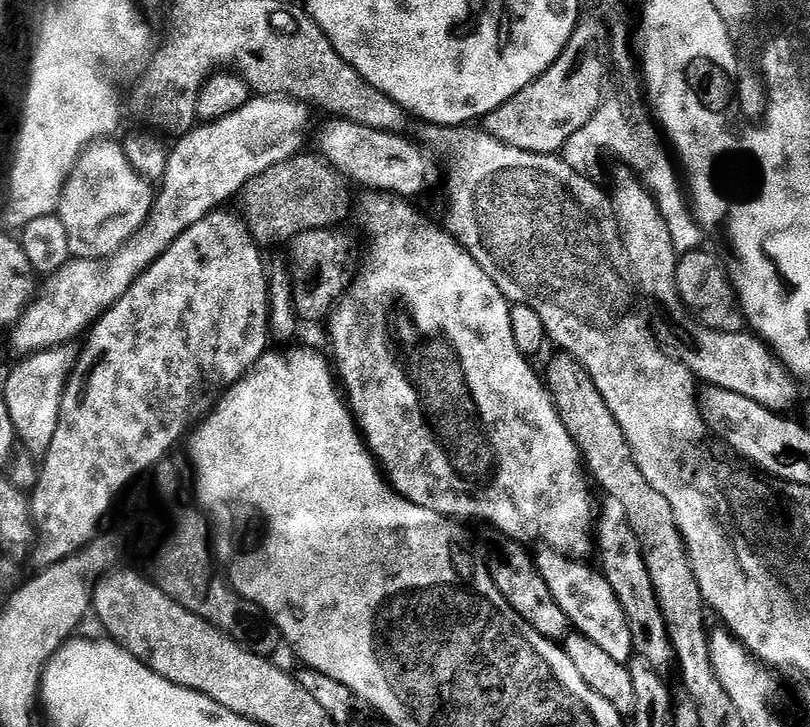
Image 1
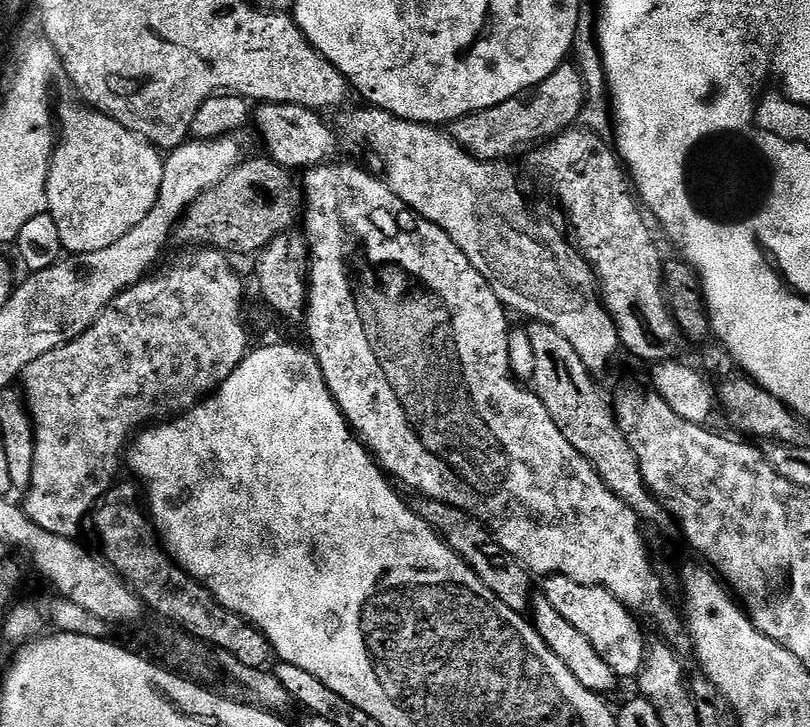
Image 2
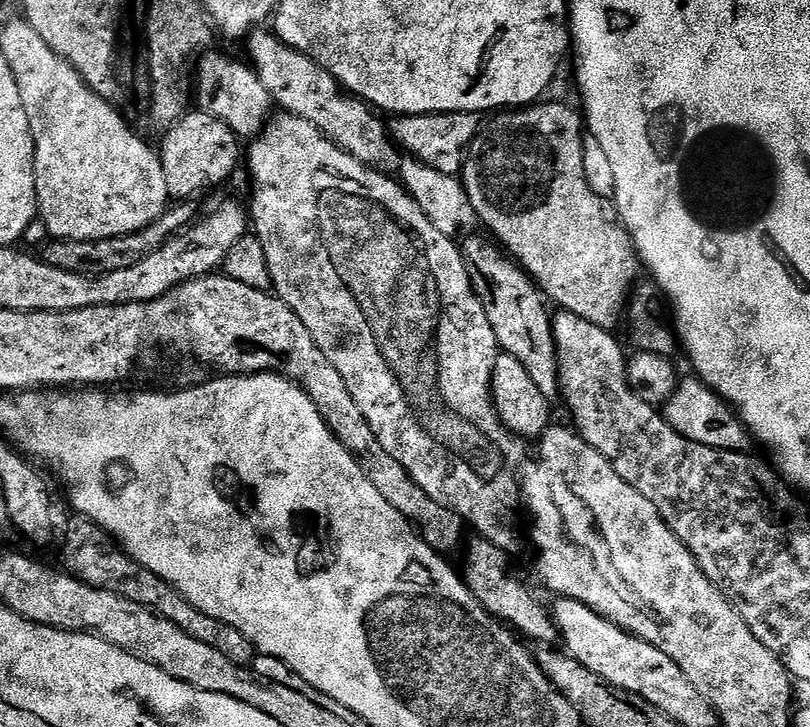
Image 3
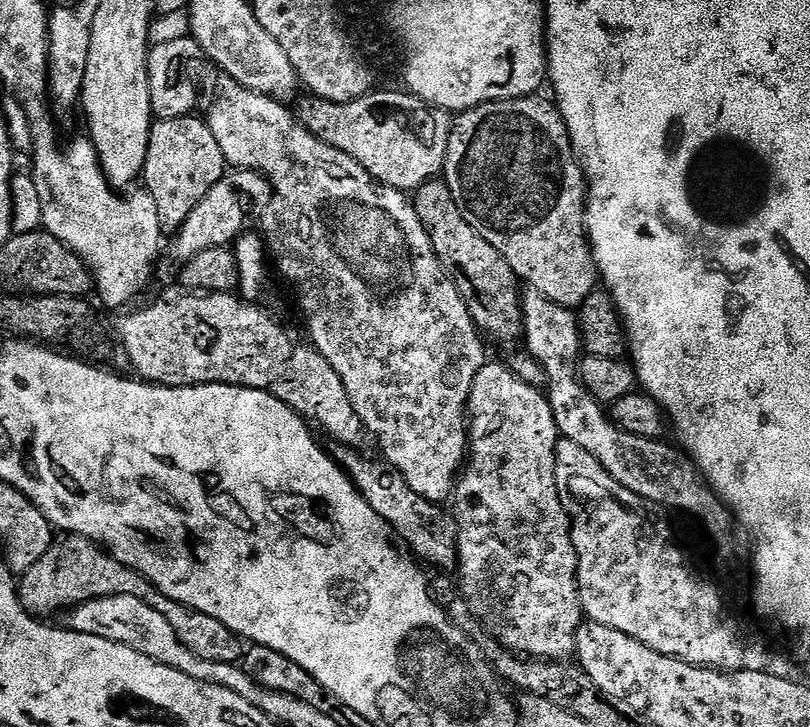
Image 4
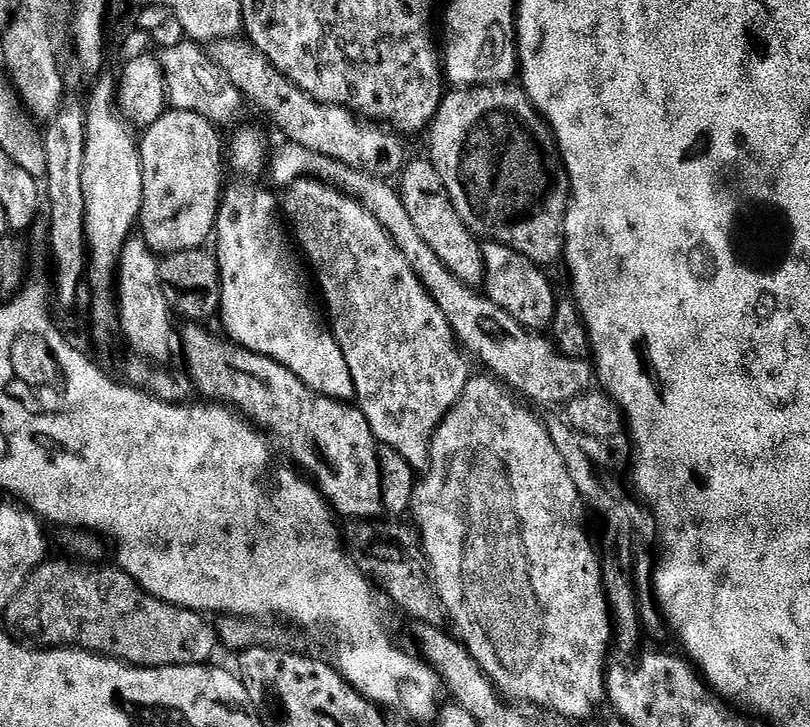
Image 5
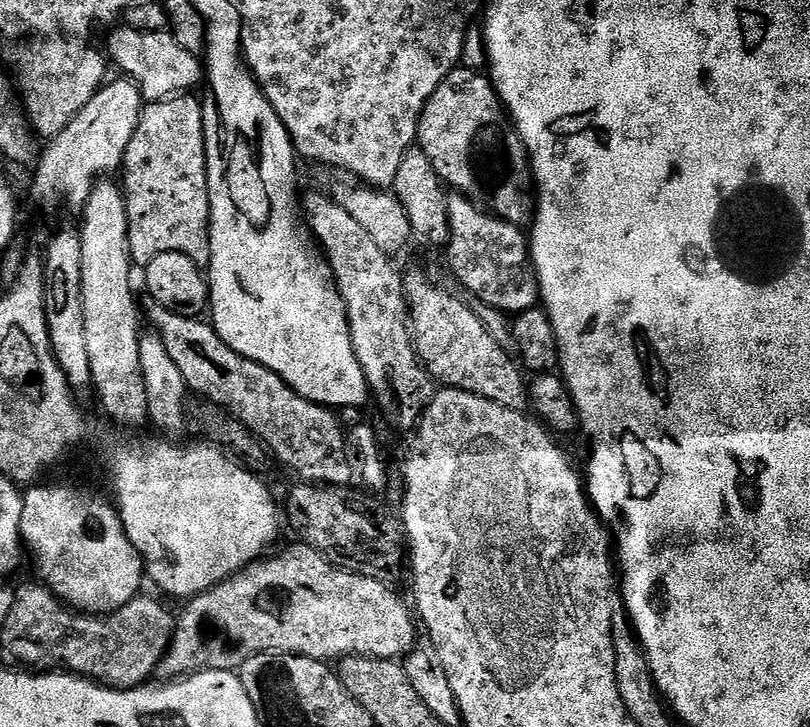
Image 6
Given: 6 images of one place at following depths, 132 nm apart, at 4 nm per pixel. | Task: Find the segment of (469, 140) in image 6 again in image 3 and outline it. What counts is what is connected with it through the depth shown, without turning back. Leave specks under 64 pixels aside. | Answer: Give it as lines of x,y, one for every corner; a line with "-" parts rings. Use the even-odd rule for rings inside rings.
537,102
515,110
500,110
491,118
483,121
480,133
472,139
462,165
462,183
464,193
468,195
468,201
472,207
475,219
481,220
494,235
495,239
502,245
503,251
507,253
513,261
518,262
519,267
528,274
534,281
541,293
557,309
578,314
578,318
586,318
586,322
594,322
594,326
615,329
615,324
621,323
626,312
626,305
630,299
630,289
637,283
636,268
638,269
638,257
635,248
632,247
632,240
628,237
628,232
620,222
611,199
599,196
594,189
588,185
588,176
584,173
584,136
586,140
586,128
582,123
582,116
568,104
544,104

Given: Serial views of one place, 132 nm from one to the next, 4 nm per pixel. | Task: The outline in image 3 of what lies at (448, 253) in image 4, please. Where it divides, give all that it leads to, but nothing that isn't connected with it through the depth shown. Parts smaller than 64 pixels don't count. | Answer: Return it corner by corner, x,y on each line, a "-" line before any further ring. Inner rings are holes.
468,240
462,244
462,255
472,289
482,302
486,318
490,318
490,330
494,330
499,351
522,362
534,386
542,390
549,402
555,401
560,396
560,375
549,305
532,278
508,259
495,243
492,244
484,240

